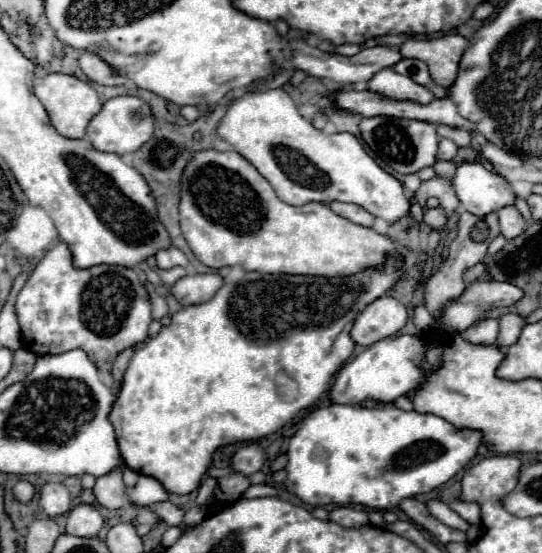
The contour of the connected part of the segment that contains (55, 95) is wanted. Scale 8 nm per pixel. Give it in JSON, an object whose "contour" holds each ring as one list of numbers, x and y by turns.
{"contour":[[51,73,51,75,47,75,39,85,35,85,35,95,45,105,53,127,61,135,65,135,69,139,81,139,85,135,85,129,87,129,89,121,103,107,101,101,99,101,99,95,95,91,95,87,91,83,87,83,87,81,77,79,75,75,63,75,63,73]]}

